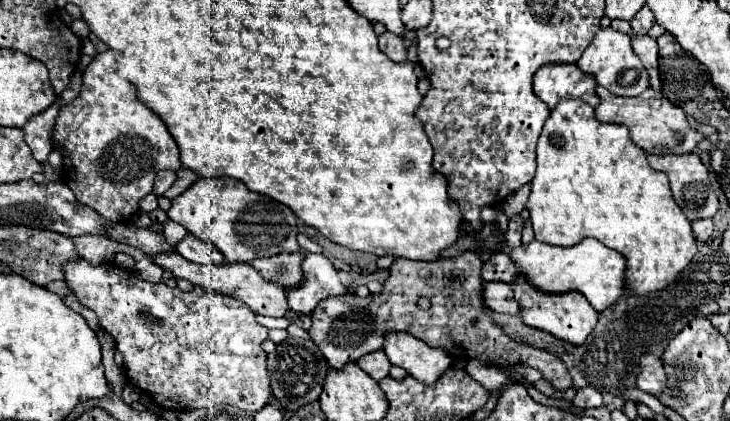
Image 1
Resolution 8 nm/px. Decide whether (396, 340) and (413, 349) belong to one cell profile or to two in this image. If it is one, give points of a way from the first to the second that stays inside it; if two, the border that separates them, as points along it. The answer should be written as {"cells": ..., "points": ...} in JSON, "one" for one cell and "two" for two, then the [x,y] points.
{"cells":"one","points":[[405,346]]}

